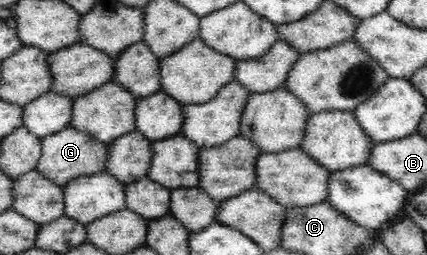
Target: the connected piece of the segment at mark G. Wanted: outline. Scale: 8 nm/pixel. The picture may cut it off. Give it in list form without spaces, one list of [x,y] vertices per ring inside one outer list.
[[[70,126],[40,137],[41,156],[36,171],[55,184],[63,186],[76,176],[90,175],[94,172],[106,172],[107,143],[97,142],[90,134],[79,132]]]

